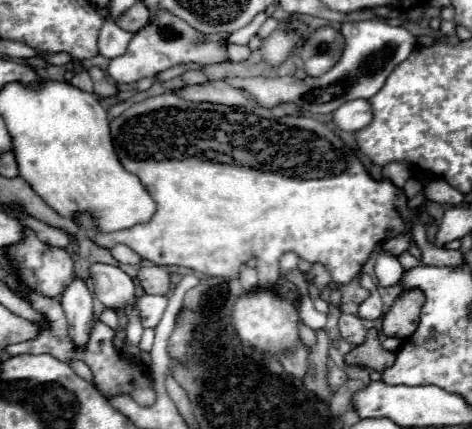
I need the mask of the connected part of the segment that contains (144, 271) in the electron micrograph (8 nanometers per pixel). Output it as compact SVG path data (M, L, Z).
M157 265L141 267L137 277L139 277L145 293L167 295L171 289L171 275L165 271L165 267L157 267Z

